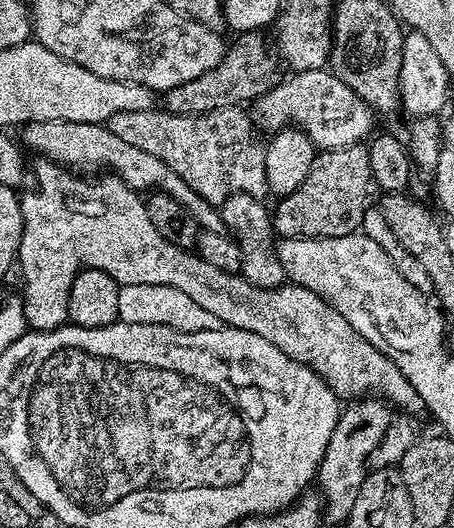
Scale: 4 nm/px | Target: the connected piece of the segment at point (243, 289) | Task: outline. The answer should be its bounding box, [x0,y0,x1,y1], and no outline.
[16,160,419,410]

